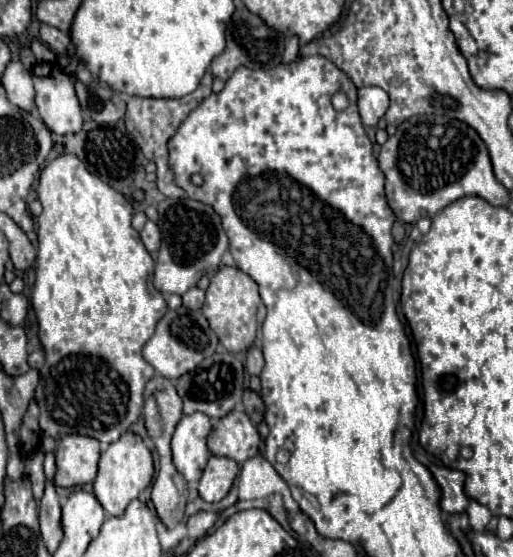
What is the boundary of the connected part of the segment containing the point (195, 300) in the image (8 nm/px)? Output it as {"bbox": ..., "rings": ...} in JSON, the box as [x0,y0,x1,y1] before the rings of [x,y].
{"bbox":[183,287,205,309],"rings":[[[193,287],[183,295],[183,305],[187,309],[201,309],[203,303],[205,303],[205,291],[201,291],[199,287]]]}

